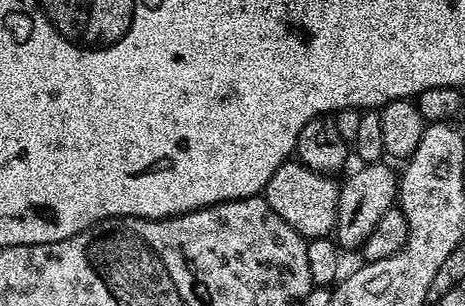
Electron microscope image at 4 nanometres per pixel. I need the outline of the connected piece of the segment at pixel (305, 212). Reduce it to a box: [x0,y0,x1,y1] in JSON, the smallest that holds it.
[264,159,339,239]

